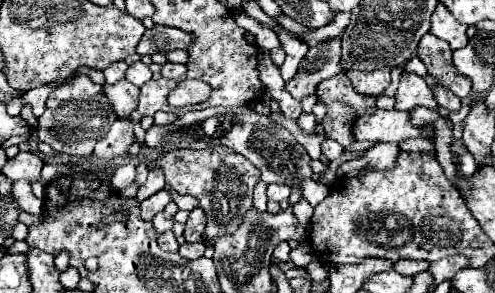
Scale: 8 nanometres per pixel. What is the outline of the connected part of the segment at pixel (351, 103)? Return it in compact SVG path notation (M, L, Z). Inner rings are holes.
M337 74L317 86L317 94L327 106L327 114L321 120L325 136L337 140L343 148L355 142L353 124L363 114L375 112L375 96L357 94L345 74Z

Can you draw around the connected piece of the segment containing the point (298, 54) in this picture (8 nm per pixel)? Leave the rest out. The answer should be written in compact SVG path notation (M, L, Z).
M287 30L279 32L279 40L281 40L281 46L283 46L285 54L287 54L287 58L285 58L283 66L281 66L281 76L283 76L285 82L289 82L293 78L293 74L297 72L297 66L299 66L301 58L307 54L309 46L299 38L293 38Z

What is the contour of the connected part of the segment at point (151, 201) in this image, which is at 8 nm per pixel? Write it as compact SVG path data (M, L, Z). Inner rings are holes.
M161 190L161 192L145 198L145 200L141 202L141 218L143 218L143 220L151 220L151 218L153 218L157 212L161 212L171 200L173 200L173 198L171 198L171 194L169 194L167 190Z

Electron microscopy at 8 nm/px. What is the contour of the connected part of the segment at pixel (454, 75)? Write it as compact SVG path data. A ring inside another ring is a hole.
M425 34L417 48L419 60L427 66L429 76L437 78L445 88L453 90L459 98L469 96L471 82L467 76L459 74L453 66L453 50L447 42L441 42L439 38L433 38L431 34Z

